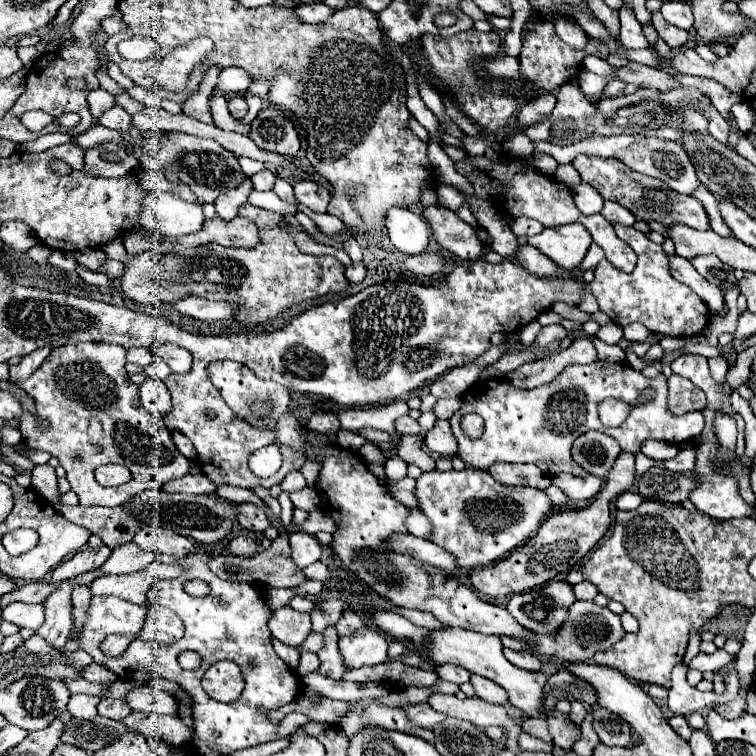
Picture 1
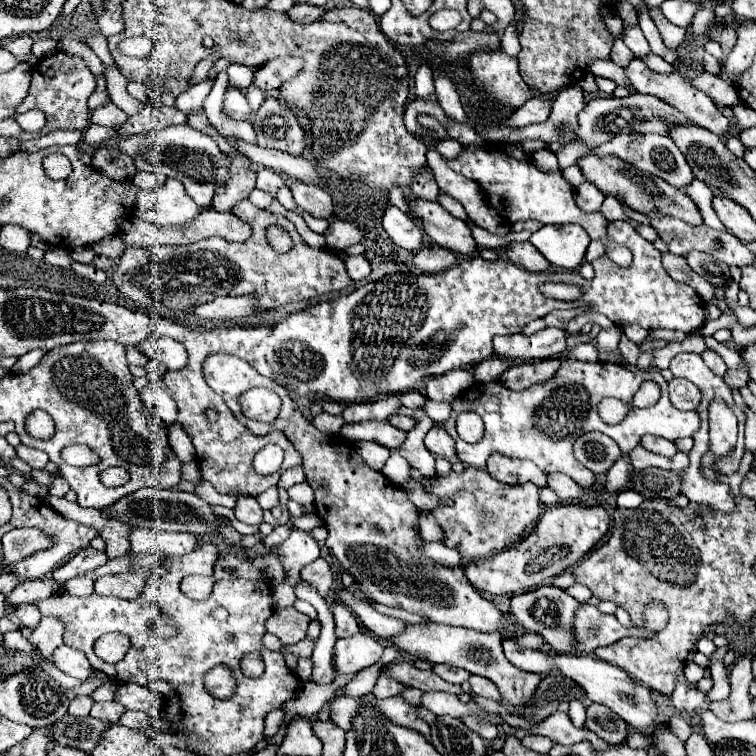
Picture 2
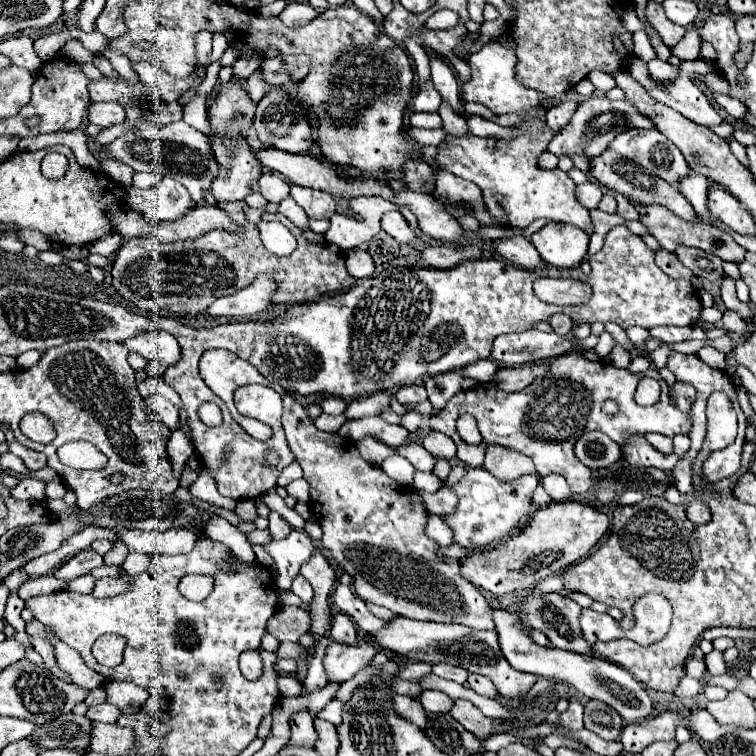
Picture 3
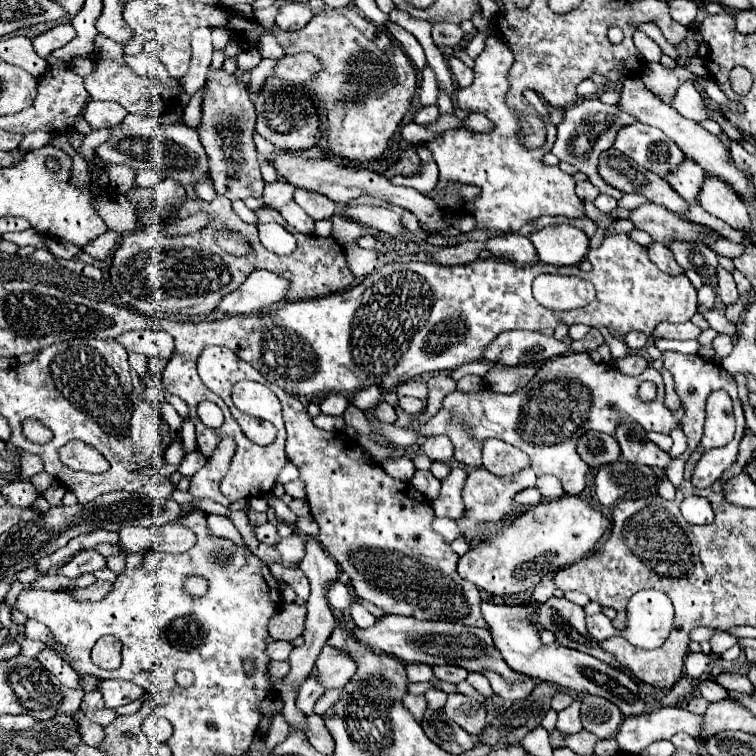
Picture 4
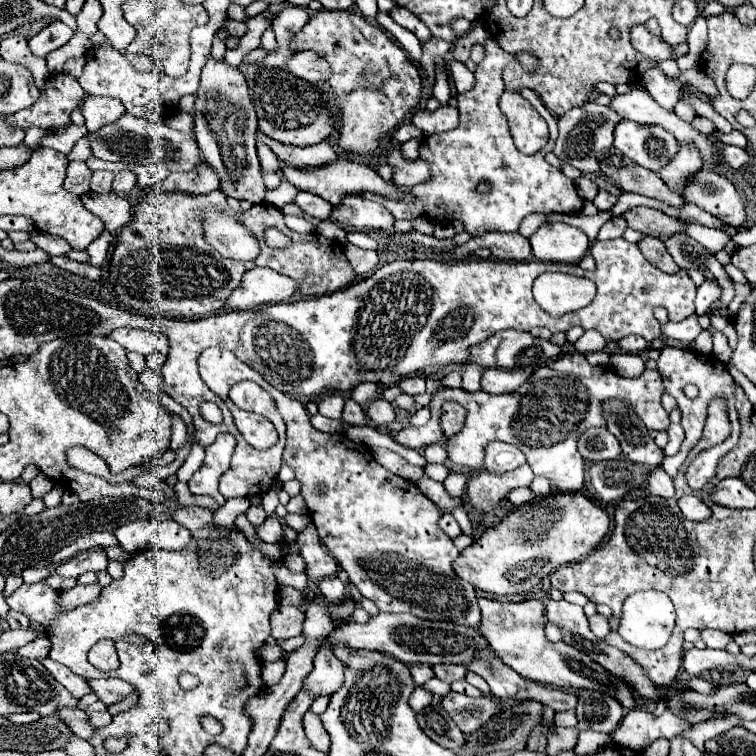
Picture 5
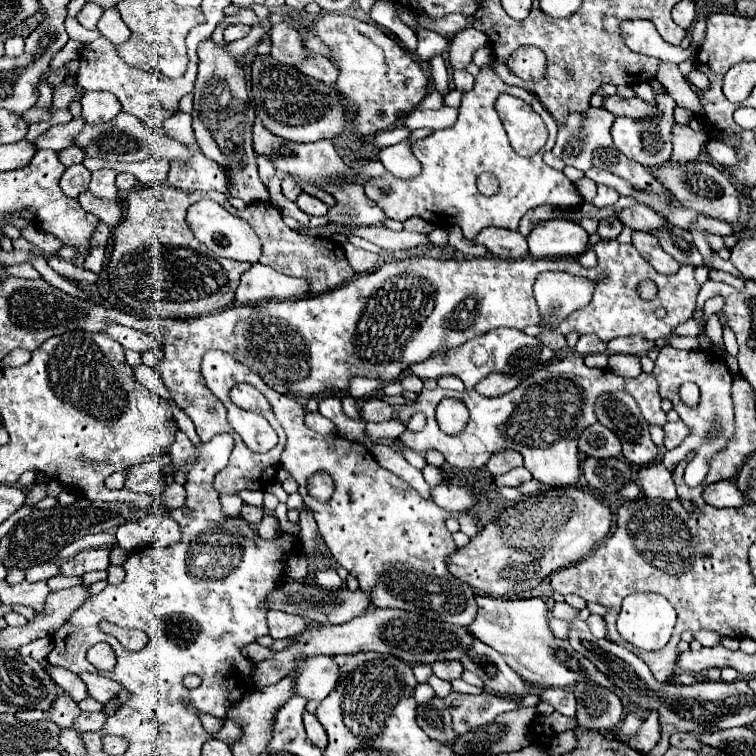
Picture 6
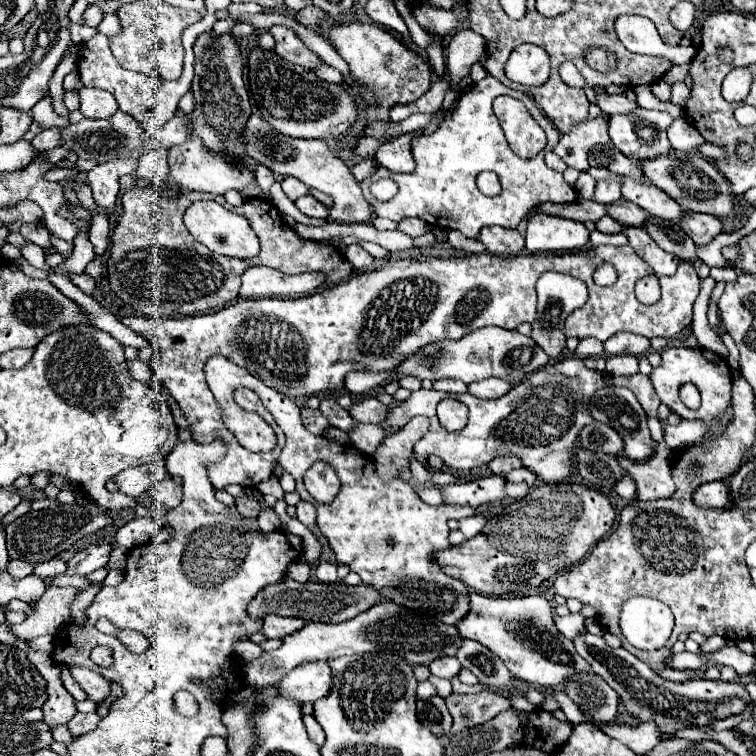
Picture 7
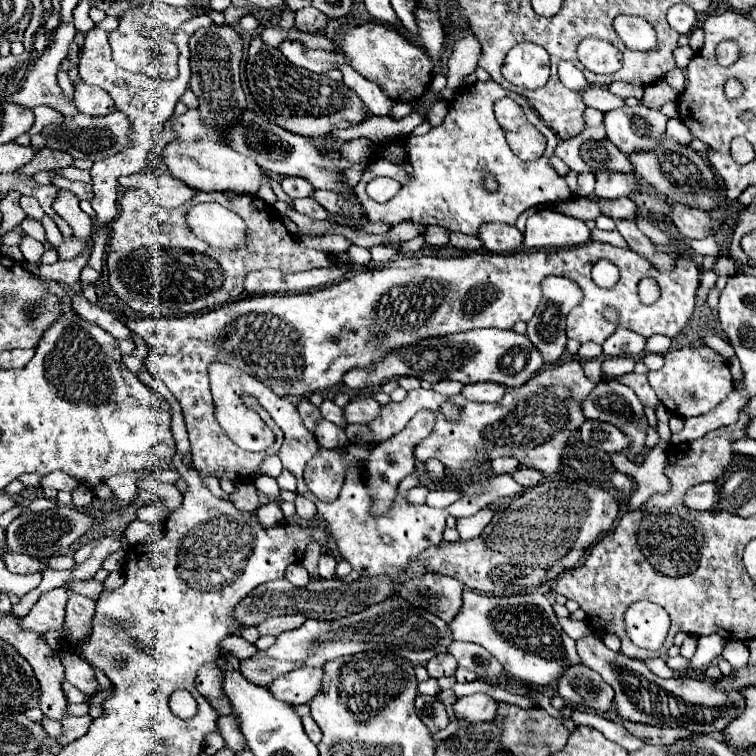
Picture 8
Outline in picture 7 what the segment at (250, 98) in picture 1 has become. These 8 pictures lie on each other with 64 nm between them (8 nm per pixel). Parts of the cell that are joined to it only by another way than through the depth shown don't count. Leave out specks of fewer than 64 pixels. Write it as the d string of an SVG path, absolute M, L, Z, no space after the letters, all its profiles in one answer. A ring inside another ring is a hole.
M272 26L270 32L276 38L276 54L292 64L300 64L308 70L314 70L322 64L320 56L314 54L310 48L304 46L304 42L294 34L292 28L288 26Z

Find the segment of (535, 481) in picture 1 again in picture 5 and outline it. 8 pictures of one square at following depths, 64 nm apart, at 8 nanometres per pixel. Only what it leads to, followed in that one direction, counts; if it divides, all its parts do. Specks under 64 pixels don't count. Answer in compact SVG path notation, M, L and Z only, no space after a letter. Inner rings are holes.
M492 442L492 444L486 448L484 466L486 466L486 470L492 472L492 474L510 472L510 470L522 466L524 462L526 462L526 460L524 460L524 454L522 454L514 444Z

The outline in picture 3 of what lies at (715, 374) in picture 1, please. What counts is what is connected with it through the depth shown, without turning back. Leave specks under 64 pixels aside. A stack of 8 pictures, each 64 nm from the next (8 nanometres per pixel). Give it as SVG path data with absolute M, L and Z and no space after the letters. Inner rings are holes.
M704 346L704 348L700 348L698 358L702 358L702 360L704 360L708 366L712 366L712 368L720 368L720 370L724 370L724 358L726 358L726 354L714 350L712 346Z

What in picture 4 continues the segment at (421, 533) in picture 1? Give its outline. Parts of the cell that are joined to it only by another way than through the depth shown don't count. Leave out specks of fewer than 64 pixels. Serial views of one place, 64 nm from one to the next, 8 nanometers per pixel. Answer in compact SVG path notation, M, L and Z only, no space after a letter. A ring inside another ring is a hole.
M436 518L436 520L434 520L434 530L436 530L438 534L442 534L448 544L460 536L458 524L456 524L454 520L450 520L450 518Z

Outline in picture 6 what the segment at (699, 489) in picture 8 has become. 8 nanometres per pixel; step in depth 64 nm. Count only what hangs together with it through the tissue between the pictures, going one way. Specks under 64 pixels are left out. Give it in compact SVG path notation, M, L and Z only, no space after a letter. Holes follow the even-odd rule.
M722 480L722 482L714 482L714 484L706 486L702 490L702 498L706 504L710 504L714 508L734 508L734 506L746 504L746 500L740 494L740 490L736 488L734 480Z

